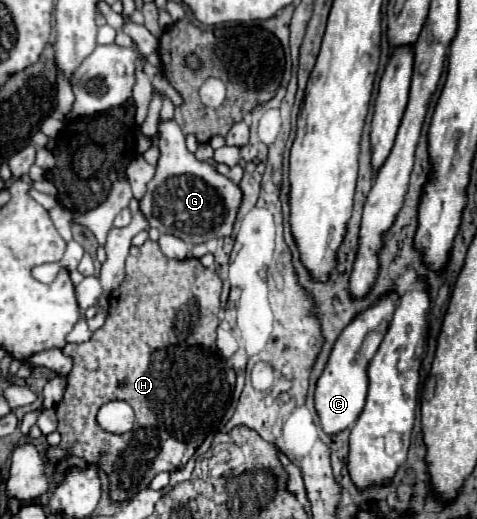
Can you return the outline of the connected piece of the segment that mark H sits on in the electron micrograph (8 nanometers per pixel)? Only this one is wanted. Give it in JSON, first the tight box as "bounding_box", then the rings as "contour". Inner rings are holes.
{"bounding_box":[46,241,236,503],"contour":[[[146,241],[142,247],[130,247],[130,255],[126,259],[126,277],[122,281],[122,285],[116,289],[114,295],[110,295],[110,311],[108,311],[108,317],[104,321],[104,325],[90,337],[90,341],[86,343],[68,343],[62,353],[66,357],[72,359],[74,367],[72,371],[68,373],[66,381],[68,381],[68,387],[66,387],[66,393],[64,393],[64,399],[56,405],[56,415],[58,415],[58,433],[62,435],[62,441],[60,445],[56,447],[48,447],[46,455],[50,461],[60,461],[64,459],[66,455],[76,455],[76,457],[82,457],[86,463],[96,463],[104,473],[108,473],[108,479],[110,479],[110,487],[108,487],[108,495],[110,495],[110,501],[112,503],[122,503],[122,501],[128,501],[132,497],[136,497],[136,493],[140,489],[146,489],[150,485],[150,481],[154,479],[154,475],[166,471],[166,473],[172,473],[172,471],[178,471],[178,469],[184,469],[184,465],[188,463],[188,459],[196,453],[196,449],[204,443],[206,435],[210,431],[214,431],[228,405],[230,405],[230,397],[232,397],[232,389],[234,389],[234,381],[236,381],[236,375],[234,371],[228,367],[228,373],[226,373],[226,361],[224,357],[220,355],[218,347],[216,347],[216,327],[218,327],[218,309],[220,309],[220,277],[216,275],[216,271],[210,271],[208,267],[204,267],[198,259],[184,259],[184,261],[172,261],[168,257],[164,257],[164,253],[160,251],[158,243],[156,241]],[[114,399],[124,399],[132,405],[132,409],[136,411],[136,423],[134,423],[134,429],[130,433],[124,433],[124,435],[112,435],[112,433],[106,433],[104,429],[100,429],[100,425],[96,423],[96,413],[98,409],[108,403],[108,401],[114,401]]]}

